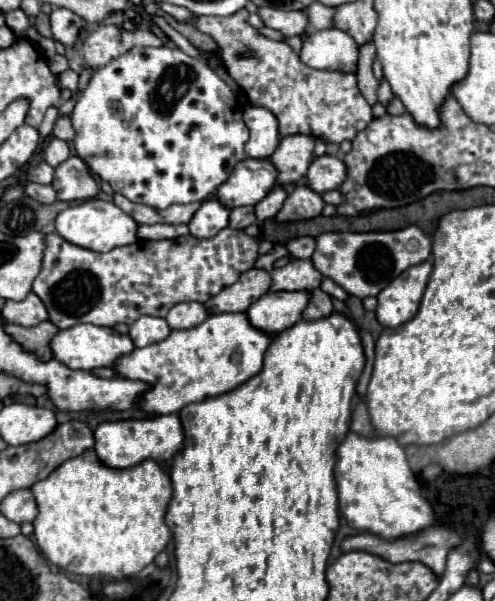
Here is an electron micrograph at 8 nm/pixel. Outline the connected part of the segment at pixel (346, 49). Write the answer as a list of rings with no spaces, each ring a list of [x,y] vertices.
[[[332,27],[306,37],[300,59],[312,69],[356,73],[358,55],[358,43],[346,31]]]

